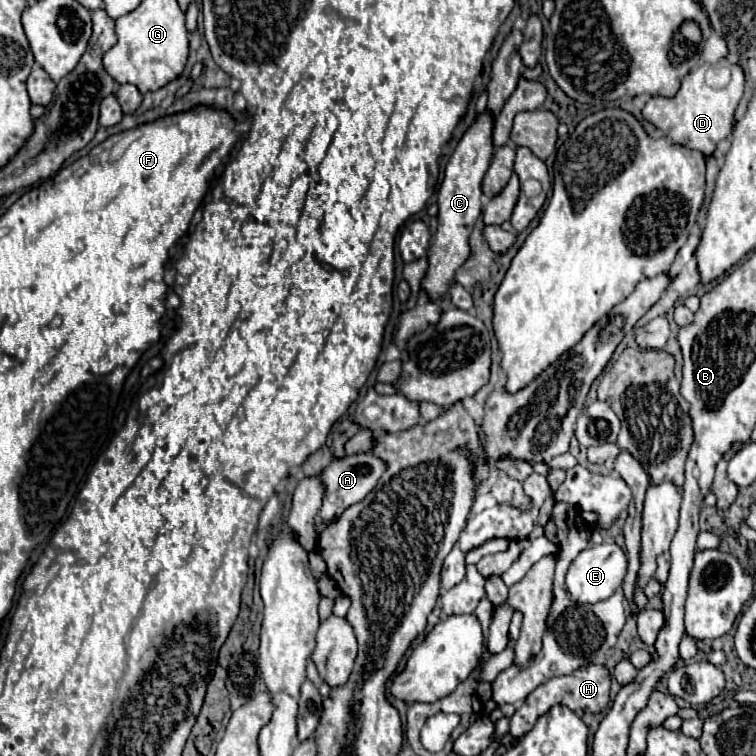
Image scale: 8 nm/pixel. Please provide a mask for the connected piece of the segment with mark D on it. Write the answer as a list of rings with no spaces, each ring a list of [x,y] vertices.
[[[707,65],[689,71],[685,75],[685,79],[681,81],[681,89],[677,91],[675,97],[671,97],[671,99],[651,97],[645,103],[645,107],[641,111],[643,119],[653,123],[657,129],[661,129],[665,133],[665,137],[669,137],[673,143],[689,147],[689,149],[697,149],[703,155],[711,155],[715,151],[717,143],[731,135],[735,107],[743,97],[743,85],[745,85],[743,69],[739,65],[729,65],[729,69],[731,69],[731,79],[721,89],[713,89],[707,85],[707,81],[705,81]]]

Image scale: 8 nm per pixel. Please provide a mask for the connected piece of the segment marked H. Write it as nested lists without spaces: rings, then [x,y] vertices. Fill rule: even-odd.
[[[585,665],[577,671],[573,671],[571,675],[561,675],[561,677],[553,677],[549,681],[545,681],[543,685],[539,685],[531,695],[526,698],[523,705],[515,711],[510,720],[509,733],[515,738],[520,739],[531,731],[531,727],[535,725],[535,719],[543,713],[547,713],[555,703],[563,703],[567,707],[571,707],[577,713],[597,713],[601,709],[605,709],[609,705],[609,671],[603,665]]]

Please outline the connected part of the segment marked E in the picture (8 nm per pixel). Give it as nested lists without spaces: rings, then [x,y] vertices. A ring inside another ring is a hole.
[[[601,543],[595,547],[587,547],[583,549],[577,559],[571,563],[567,577],[565,577],[565,587],[569,597],[579,603],[599,603],[607,597],[611,597],[615,593],[615,589],[621,587],[623,579],[627,573],[627,557],[623,553],[623,549],[617,543]]]

